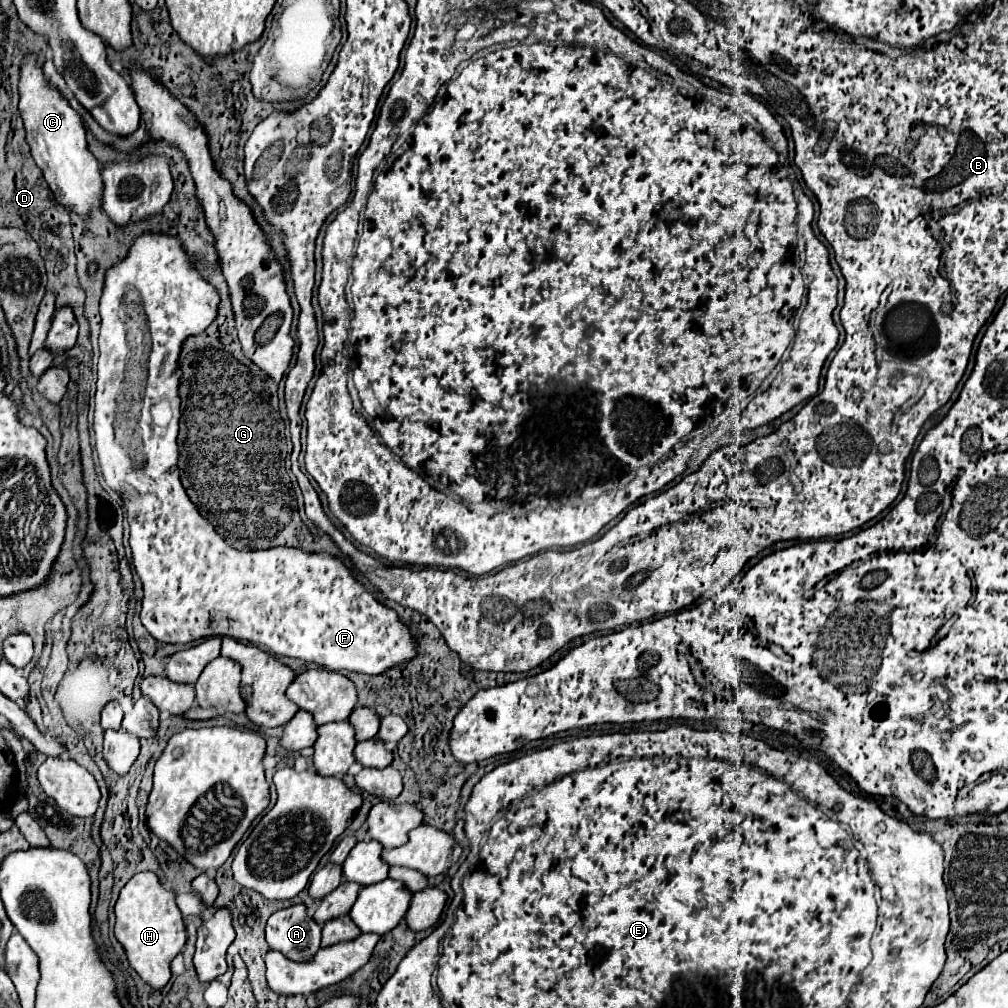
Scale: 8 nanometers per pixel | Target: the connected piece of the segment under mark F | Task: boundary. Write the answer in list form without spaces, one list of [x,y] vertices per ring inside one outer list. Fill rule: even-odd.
[[[141,235],[135,239],[135,243],[131,245],[131,251],[127,255],[127,259],[123,259],[123,263],[117,263],[115,267],[111,267],[111,271],[107,271],[107,283],[105,283],[105,291],[101,297],[101,335],[99,335],[99,363],[97,363],[97,393],[95,393],[95,413],[93,413],[93,429],[95,433],[95,451],[99,457],[99,465],[101,465],[101,473],[105,483],[121,497],[125,509],[127,509],[127,517],[129,517],[129,527],[131,527],[131,537],[129,537],[129,545],[133,551],[133,567],[143,583],[143,601],[141,601],[141,623],[143,627],[161,643],[191,643],[191,641],[171,641],[171,639],[203,639],[203,637],[233,637],[239,641],[249,641],[255,643],[257,647],[261,647],[267,653],[273,653],[275,657],[299,657],[303,661],[313,661],[319,663],[323,667],[329,667],[331,671],[357,671],[357,673],[367,673],[367,675],[379,675],[383,671],[387,671],[393,665],[401,665],[403,661],[409,661],[415,657],[415,639],[409,633],[409,629],[399,621],[397,613],[393,609],[383,607],[381,603],[375,601],[375,597],[371,593],[367,593],[353,577],[351,571],[335,557],[327,555],[327,553],[303,553],[299,549],[289,549],[289,547],[275,547],[275,549],[259,549],[259,551],[237,551],[231,545],[227,545],[217,533],[215,529],[195,511],[193,503],[187,499],[187,493],[183,491],[183,485],[179,481],[179,471],[177,471],[177,459],[179,459],[179,449],[177,449],[177,431],[179,431],[179,395],[177,395],[177,387],[179,387],[179,367],[177,367],[177,357],[181,351],[181,343],[187,335],[199,333],[205,327],[209,327],[211,319],[215,319],[217,315],[217,305],[219,305],[219,297],[217,291],[205,283],[205,279],[201,279],[201,275],[191,269],[189,265],[189,257],[185,255],[185,251],[181,249],[179,239],[173,237],[165,237],[165,235]],[[161,401],[169,401],[173,407],[173,419],[171,423],[161,429],[151,421],[151,405],[161,403]],[[135,461],[143,461],[141,467],[135,465]]]

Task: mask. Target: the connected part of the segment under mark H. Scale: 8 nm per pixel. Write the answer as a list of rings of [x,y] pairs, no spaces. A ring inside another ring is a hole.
[[[137,873],[121,889],[115,903],[115,937],[127,953],[133,971],[153,989],[163,989],[171,979],[169,963],[185,945],[185,925],[175,905],[175,893],[163,889],[155,873]]]

